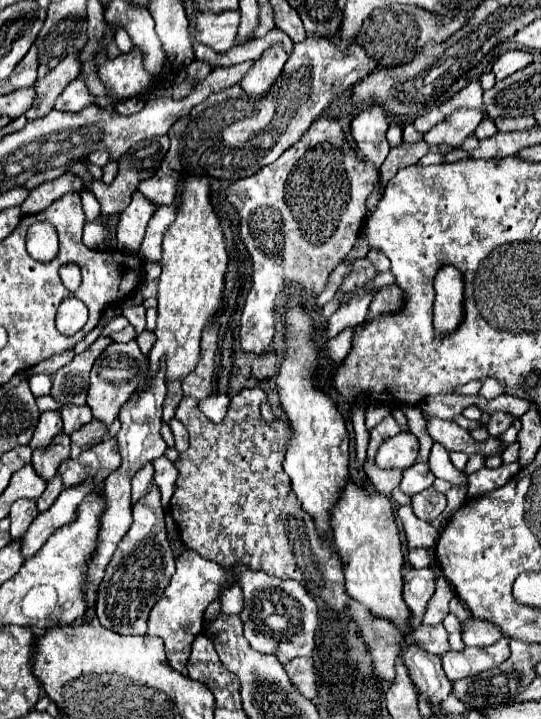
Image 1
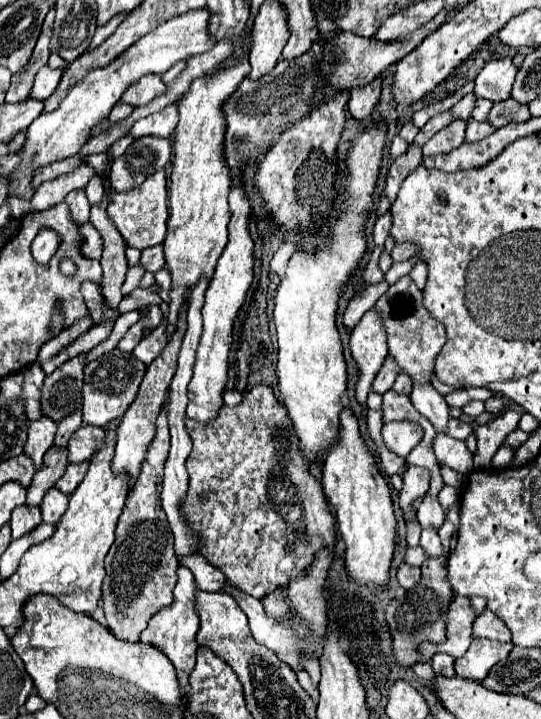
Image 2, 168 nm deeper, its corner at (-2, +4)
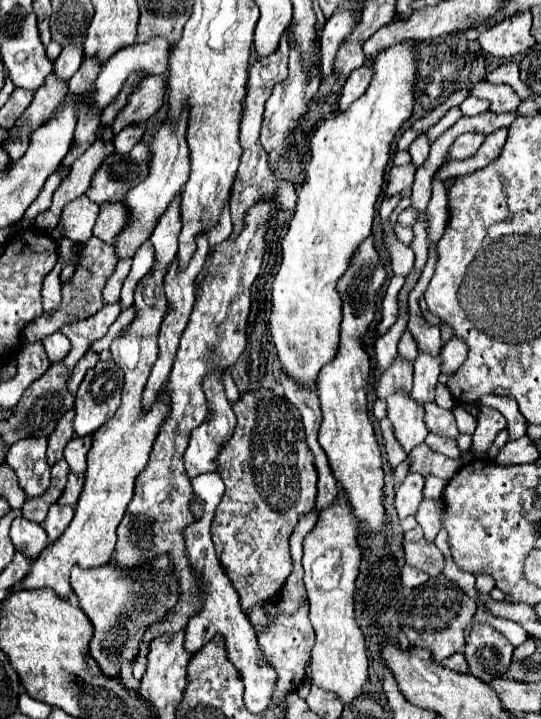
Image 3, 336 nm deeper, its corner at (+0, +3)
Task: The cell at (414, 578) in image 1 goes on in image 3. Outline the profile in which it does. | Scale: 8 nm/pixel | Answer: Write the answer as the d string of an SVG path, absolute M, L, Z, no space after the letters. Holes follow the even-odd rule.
M405 565L405 569L401 571L401 581L403 581L403 585L409 587L409 589L423 585L427 579L429 579L427 573L423 573L421 569L415 569L415 567L411 567L411 565Z

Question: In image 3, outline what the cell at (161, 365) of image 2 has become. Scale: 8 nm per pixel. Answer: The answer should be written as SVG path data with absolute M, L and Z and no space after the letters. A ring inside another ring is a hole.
M201 233L197 235L197 251L193 253L187 269L179 271L177 267L177 261L171 263L169 271L167 271L167 277L165 277L165 295L167 295L167 301L169 301L169 309L167 309L167 315L161 323L161 329L159 329L159 357L153 365L153 371L149 375L149 381L147 381L147 387L143 391L143 403L145 407L151 405L151 401L155 401L157 393L163 389L163 383L169 379L169 373L171 373L171 367L173 367L173 359L175 359L175 353L177 353L177 347L179 347L179 339L183 335L183 329L189 321L189 313L193 309L193 301L195 301L195 279L197 275L201 273L203 269L203 263L207 259L207 253L209 253L209 243L207 243L207 235Z

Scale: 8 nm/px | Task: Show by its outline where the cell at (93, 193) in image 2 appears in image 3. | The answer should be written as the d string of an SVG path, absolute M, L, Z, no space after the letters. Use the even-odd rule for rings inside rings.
M85 195L77 197L77 201L71 201L63 213L61 213L61 233L63 237L85 243L93 233L93 221L97 219L99 205L89 201Z

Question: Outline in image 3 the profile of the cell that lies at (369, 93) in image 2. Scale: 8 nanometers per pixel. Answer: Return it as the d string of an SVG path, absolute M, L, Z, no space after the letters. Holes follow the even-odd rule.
M365 63L363 67L351 71L345 87L343 87L343 95L341 95L341 101L339 101L339 109L345 111L355 99L359 99L365 89L369 87L371 83L371 77L373 77L373 67L369 63Z

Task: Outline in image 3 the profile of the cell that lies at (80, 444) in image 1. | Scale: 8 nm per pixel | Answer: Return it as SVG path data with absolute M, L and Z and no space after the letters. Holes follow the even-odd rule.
M73 437L65 447L65 459L73 473L85 473L87 451L91 449L91 437Z

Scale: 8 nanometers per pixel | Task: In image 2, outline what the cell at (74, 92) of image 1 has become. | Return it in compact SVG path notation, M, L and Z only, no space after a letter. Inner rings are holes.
M205 8L205 10L187 12L183 16L175 16L167 22L163 22L161 26L157 26L155 30L145 34L141 40L137 40L135 46L127 48L109 66L91 70L81 82L77 82L69 90L67 98L59 104L57 110L37 116L33 120L33 124L27 128L27 140L21 150L23 160L15 170L11 192L31 198L33 192L29 190L29 182L31 182L33 170L79 152L79 148L87 142L91 128L103 116L107 116L111 112L111 108L119 102L121 94L127 90L127 84L131 84L131 80L139 80L139 76L143 76L143 74L165 74L175 62L189 60L189 58L213 48L217 44L217 40L209 32L209 20L211 20L211 12ZM33 154L37 154L35 162L31 162Z

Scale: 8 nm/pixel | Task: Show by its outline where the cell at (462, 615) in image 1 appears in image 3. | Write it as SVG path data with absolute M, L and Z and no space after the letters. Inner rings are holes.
M479 571L479 573L475 573L475 577L477 577L477 589L479 589L481 593L489 593L489 591L495 587L495 579L493 579L489 573Z

